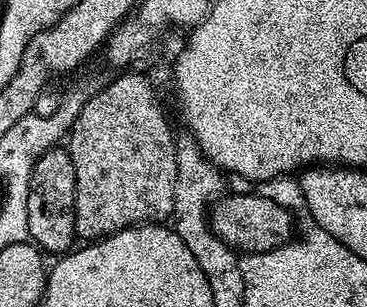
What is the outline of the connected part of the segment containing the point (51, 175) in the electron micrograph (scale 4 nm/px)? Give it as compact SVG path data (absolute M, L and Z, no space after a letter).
M53 148L44 152L32 168L28 188L28 232L30 240L47 255L69 254L76 246L74 205L76 204L76 168L72 168L69 149Z

